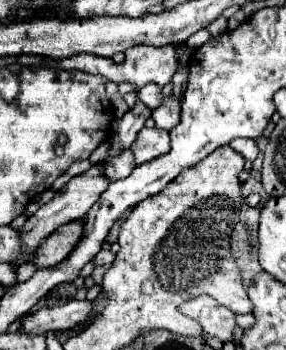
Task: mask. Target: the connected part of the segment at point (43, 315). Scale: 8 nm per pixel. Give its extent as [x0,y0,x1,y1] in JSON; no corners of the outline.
[20,300,92,334]

